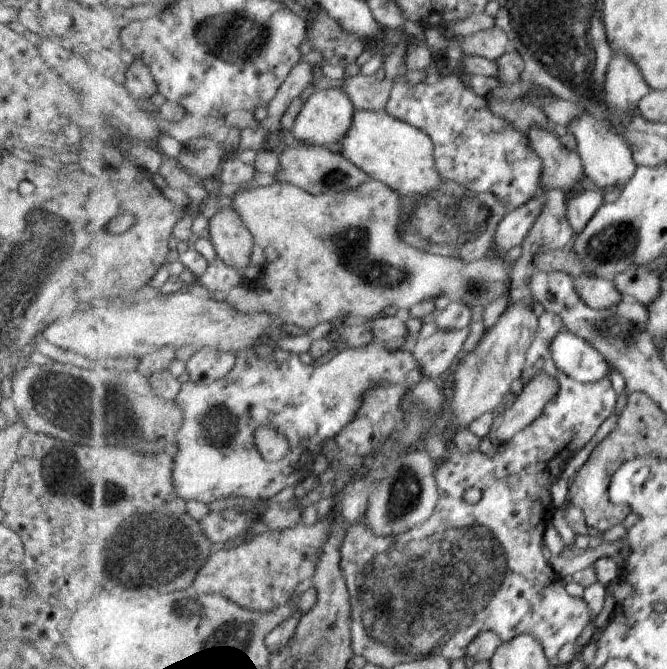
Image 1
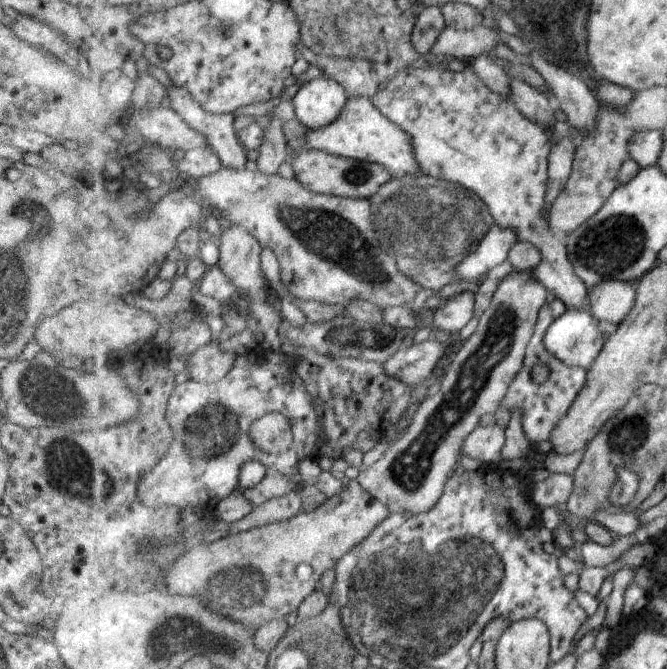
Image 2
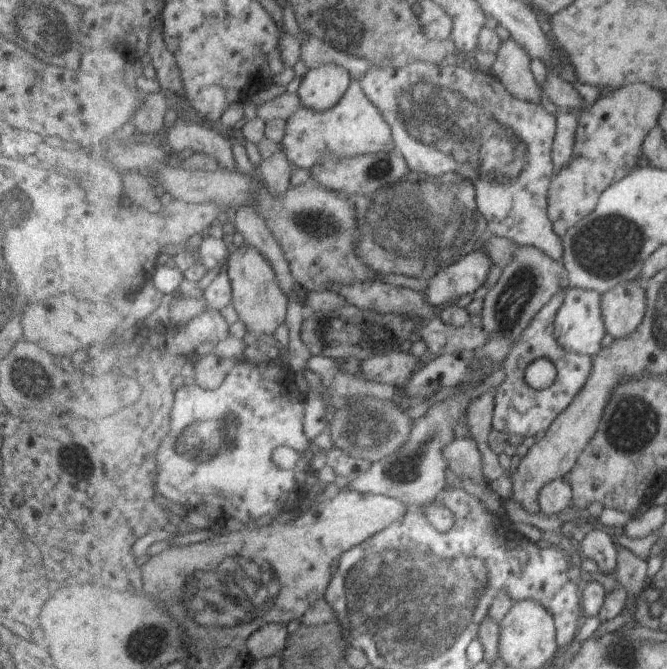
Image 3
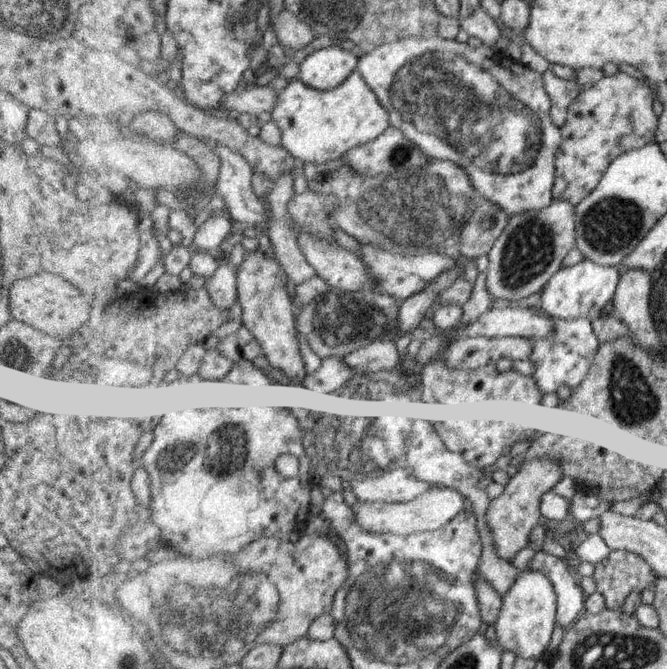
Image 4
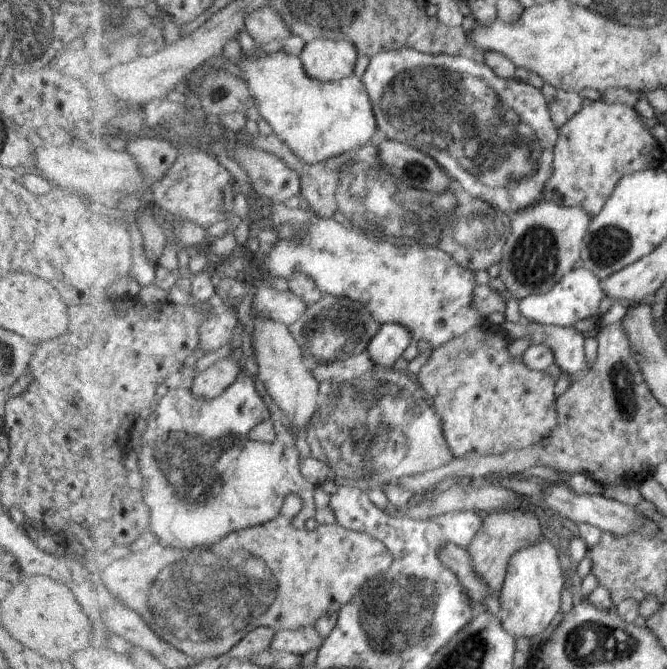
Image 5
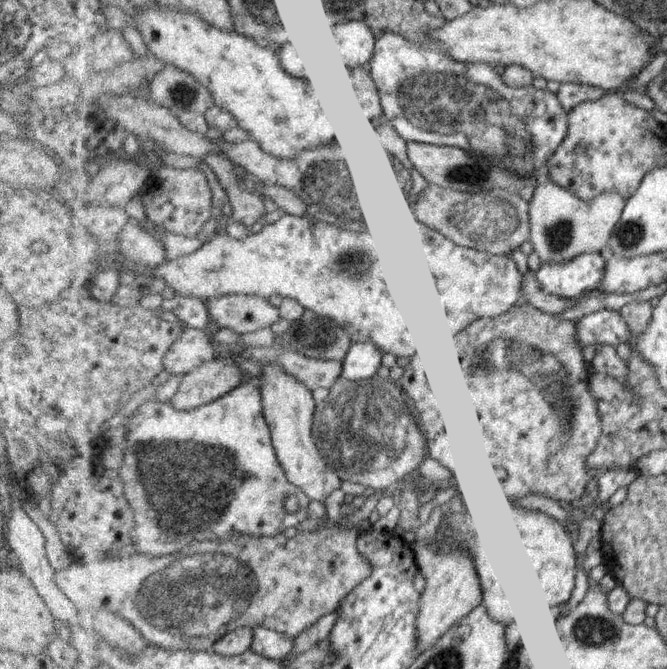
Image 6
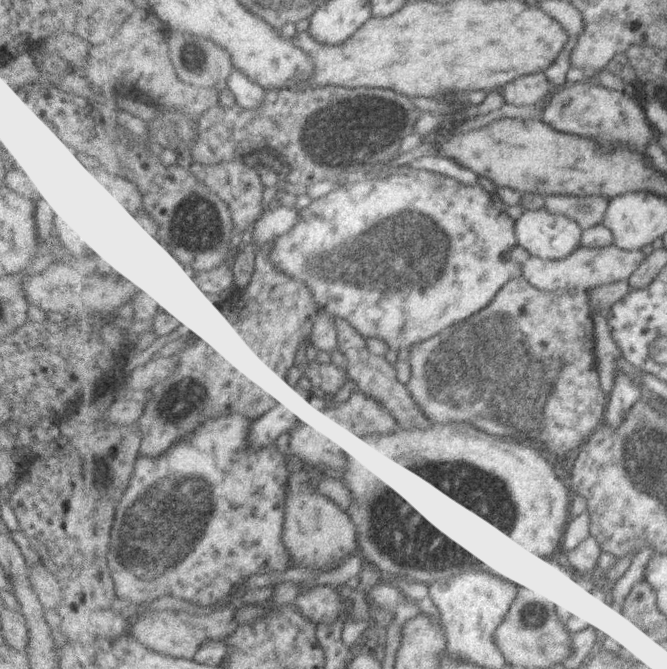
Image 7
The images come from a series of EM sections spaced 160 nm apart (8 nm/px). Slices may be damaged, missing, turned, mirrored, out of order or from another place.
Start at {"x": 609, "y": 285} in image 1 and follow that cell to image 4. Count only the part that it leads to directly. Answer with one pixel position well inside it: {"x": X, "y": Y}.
{"x": 632, "y": 301}

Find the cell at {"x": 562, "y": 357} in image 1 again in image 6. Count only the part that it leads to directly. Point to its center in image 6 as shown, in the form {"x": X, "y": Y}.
{"x": 582, "y": 276}

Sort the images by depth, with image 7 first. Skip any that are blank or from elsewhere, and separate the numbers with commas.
7, 6, 5, 4, 3, 2, 1

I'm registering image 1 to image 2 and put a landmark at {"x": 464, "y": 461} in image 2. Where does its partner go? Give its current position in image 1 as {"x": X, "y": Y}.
{"x": 464, "y": 461}

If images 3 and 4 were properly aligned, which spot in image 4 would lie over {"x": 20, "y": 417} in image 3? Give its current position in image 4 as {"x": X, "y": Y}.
{"x": 18, "y": 433}

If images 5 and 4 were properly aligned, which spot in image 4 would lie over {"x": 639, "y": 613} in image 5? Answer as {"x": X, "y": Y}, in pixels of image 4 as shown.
{"x": 638, "y": 618}

